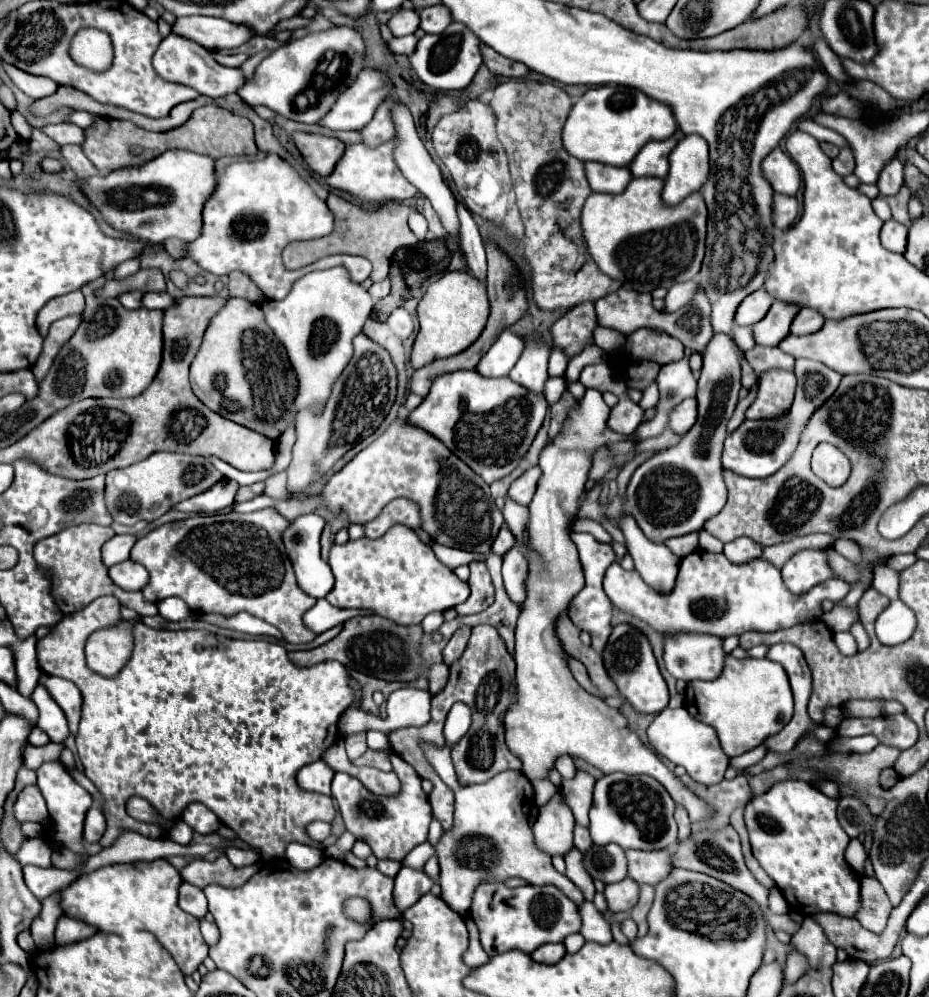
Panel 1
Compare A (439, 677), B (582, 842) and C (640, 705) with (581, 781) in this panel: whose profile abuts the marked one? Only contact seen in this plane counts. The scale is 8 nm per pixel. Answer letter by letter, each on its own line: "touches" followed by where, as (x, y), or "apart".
A: apart
B: touches (582, 826)
C: apart

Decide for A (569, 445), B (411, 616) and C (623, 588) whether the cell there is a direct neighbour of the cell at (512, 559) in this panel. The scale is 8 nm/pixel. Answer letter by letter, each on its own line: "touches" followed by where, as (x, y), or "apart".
A: touches (525, 579)
B: apart
C: apart

